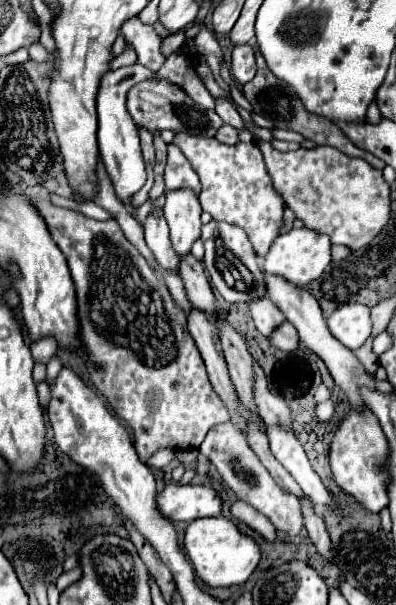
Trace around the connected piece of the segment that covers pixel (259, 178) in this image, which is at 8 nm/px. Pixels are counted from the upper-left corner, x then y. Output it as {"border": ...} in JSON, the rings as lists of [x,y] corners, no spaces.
{"border":[[[175,133],[173,145],[177,145],[185,153],[201,179],[199,201],[203,211],[211,213],[211,217],[217,221],[227,221],[245,229],[251,245],[263,259],[271,243],[279,237],[285,207],[283,197],[275,191],[271,177],[267,175],[267,167],[257,143],[225,145],[217,139],[199,139],[185,133]]]}

